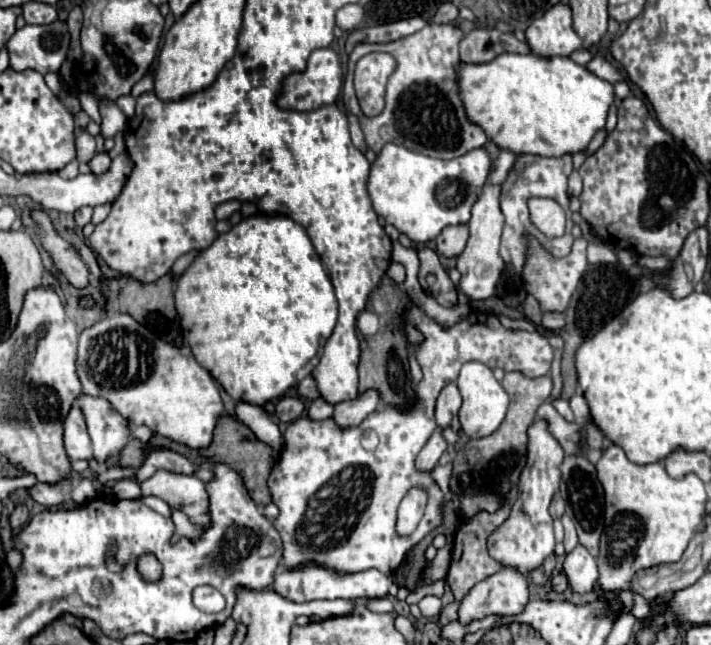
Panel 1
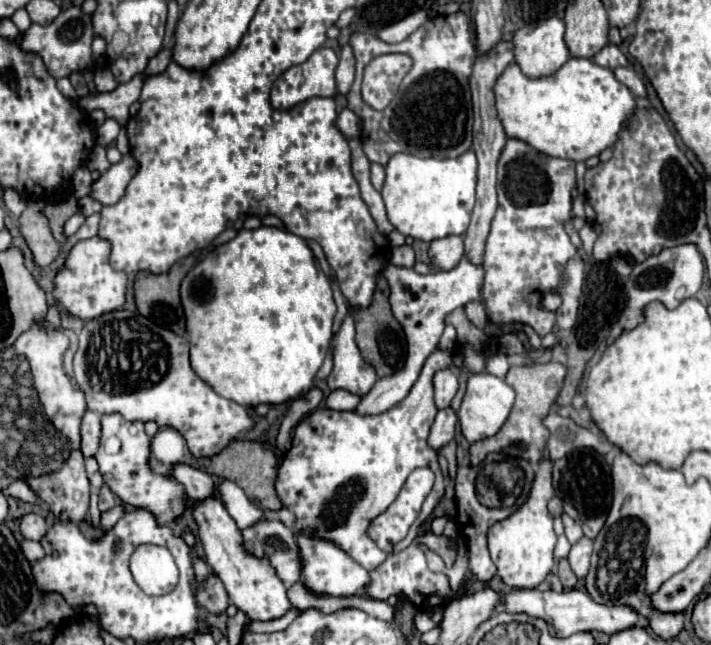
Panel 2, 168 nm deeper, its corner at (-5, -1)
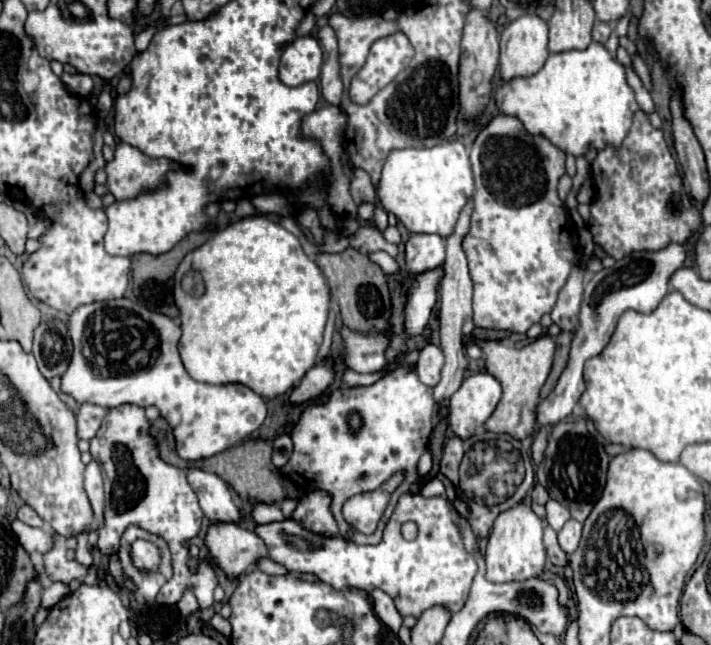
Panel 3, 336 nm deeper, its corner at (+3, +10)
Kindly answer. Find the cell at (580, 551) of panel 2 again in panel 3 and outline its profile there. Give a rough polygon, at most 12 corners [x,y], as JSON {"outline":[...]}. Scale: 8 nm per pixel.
{"outline":[[568,520],[558,532],[566,554],[578,548],[582,524]]}

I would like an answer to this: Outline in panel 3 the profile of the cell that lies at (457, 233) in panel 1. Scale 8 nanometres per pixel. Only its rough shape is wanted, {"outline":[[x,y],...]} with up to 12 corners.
{"outline":[[412,234],[406,242],[408,272],[442,266],[446,240]]}

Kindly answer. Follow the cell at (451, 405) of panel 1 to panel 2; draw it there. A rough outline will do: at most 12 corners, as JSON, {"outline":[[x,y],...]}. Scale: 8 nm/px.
{"outline":[[454,369],[434,375],[434,401],[438,409],[450,407],[458,391]]}

